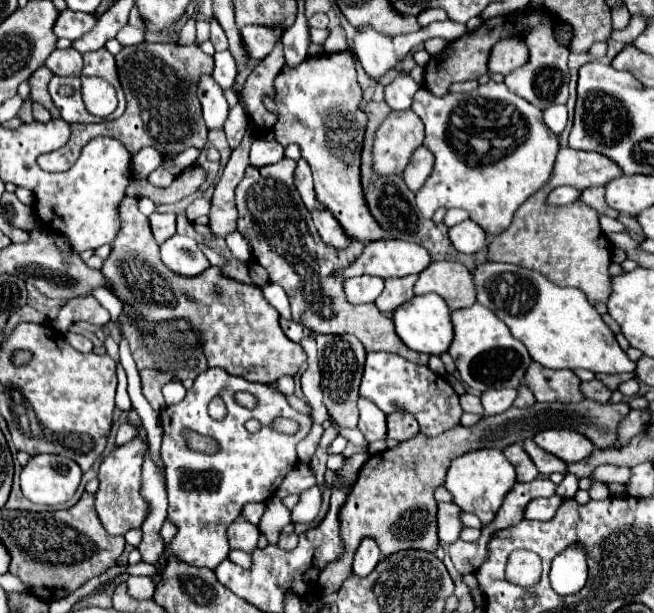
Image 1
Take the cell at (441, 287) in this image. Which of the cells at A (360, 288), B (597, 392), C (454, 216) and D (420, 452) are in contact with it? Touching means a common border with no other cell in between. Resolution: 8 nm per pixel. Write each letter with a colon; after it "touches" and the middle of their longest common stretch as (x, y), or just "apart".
A: apart
B: apart
C: apart
D: apart

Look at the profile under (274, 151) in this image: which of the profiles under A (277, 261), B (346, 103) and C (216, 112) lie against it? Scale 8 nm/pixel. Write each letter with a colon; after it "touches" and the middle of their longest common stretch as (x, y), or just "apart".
A: touches (260, 166)
B: touches (279, 143)
C: apart

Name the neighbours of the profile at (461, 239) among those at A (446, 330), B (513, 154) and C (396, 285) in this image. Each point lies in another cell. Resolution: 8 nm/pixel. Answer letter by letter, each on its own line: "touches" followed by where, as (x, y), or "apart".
A: apart
B: touches (479, 226)
C: apart

